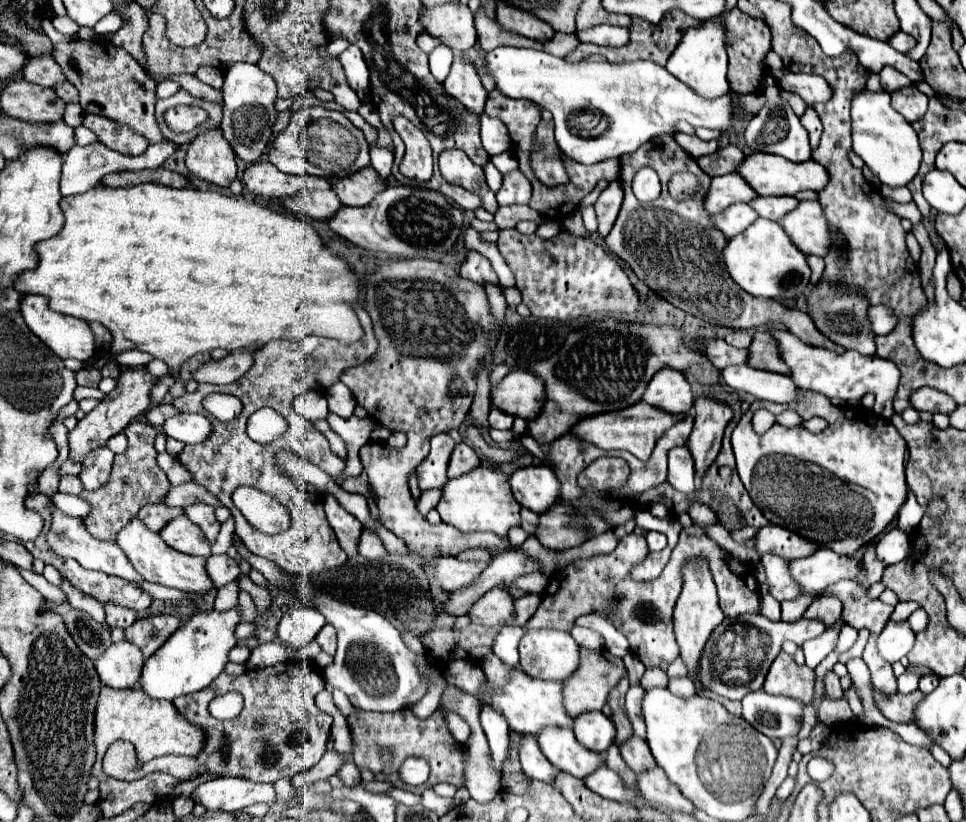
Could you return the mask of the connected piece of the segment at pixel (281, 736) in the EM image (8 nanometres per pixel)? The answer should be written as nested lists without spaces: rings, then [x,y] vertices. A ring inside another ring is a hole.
[[[307,662],[276,664],[266,668],[248,670],[240,676],[230,676],[222,672],[210,686],[200,692],[180,696],[174,700],[176,710],[194,726],[204,730],[204,748],[198,756],[162,756],[140,764],[134,746],[130,742],[114,742],[104,756],[104,772],[118,780],[136,780],[148,772],[168,772],[176,780],[192,780],[196,776],[214,774],[214,776],[234,776],[246,778],[252,782],[276,782],[278,778],[292,778],[300,772],[316,766],[326,752],[328,730],[332,724],[330,714],[322,712],[314,696],[324,690],[324,679]],[[240,692],[244,696],[242,712],[232,720],[216,720],[208,712],[212,698]],[[262,722],[262,726],[256,726]]]

